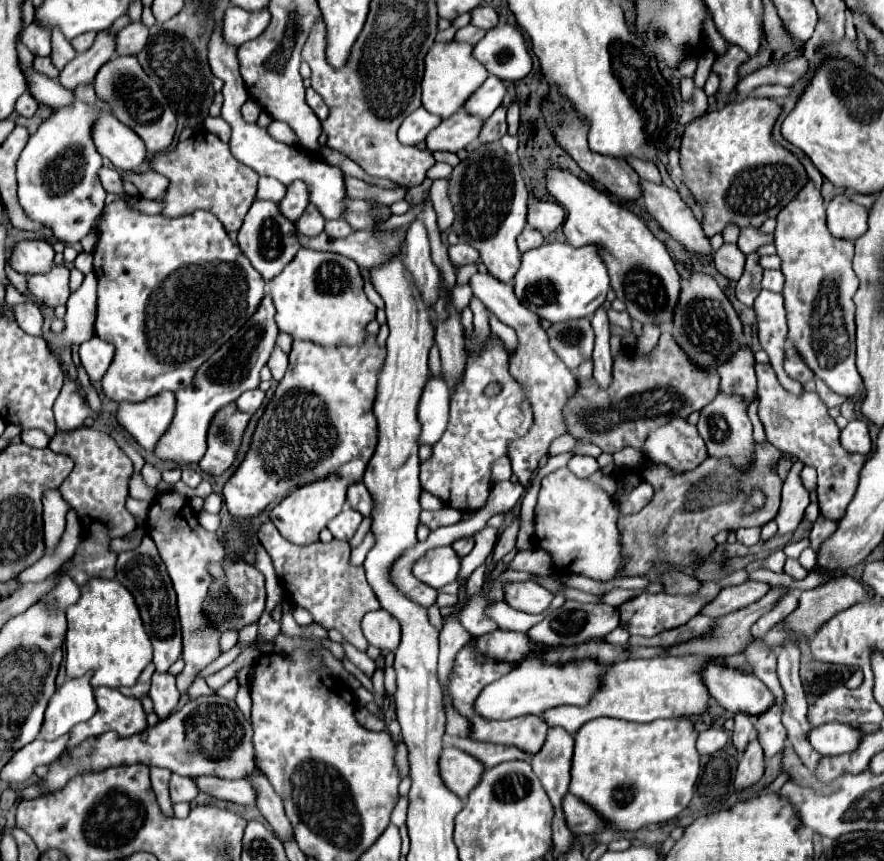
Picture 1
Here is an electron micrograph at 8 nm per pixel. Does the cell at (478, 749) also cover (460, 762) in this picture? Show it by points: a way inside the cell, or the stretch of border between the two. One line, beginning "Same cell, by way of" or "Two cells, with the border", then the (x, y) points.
Two cells, with the border (445, 747), (454, 747), (460, 749), (461, 751), (468, 752), (469, 755), (472, 755), (475, 759), (480, 760), (480, 762), (484, 764), (486, 768)

